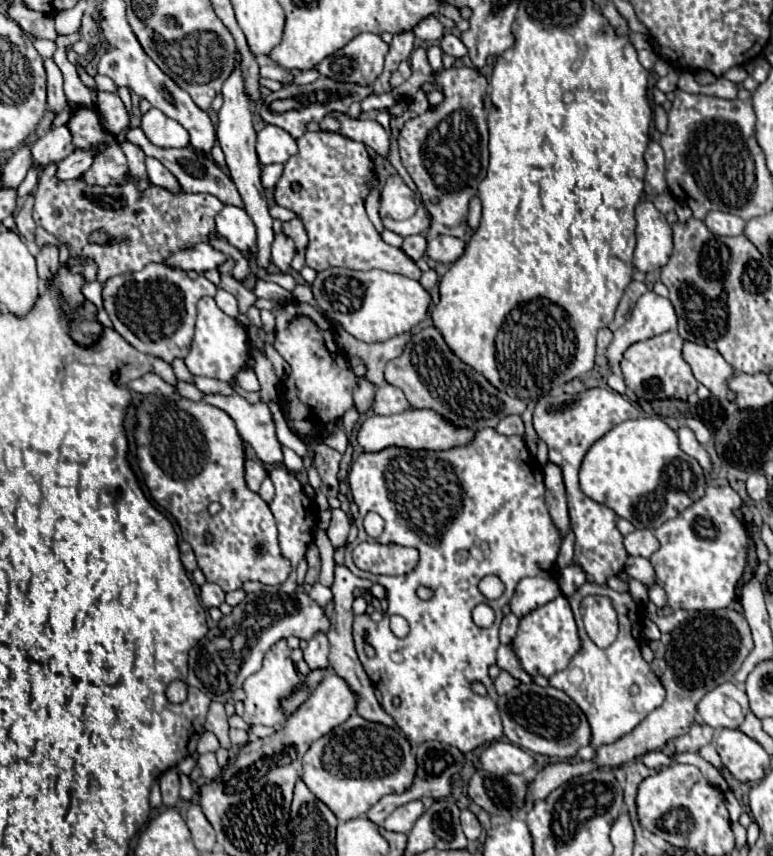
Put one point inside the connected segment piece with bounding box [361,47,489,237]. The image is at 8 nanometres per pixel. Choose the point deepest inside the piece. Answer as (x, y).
(444, 149)

